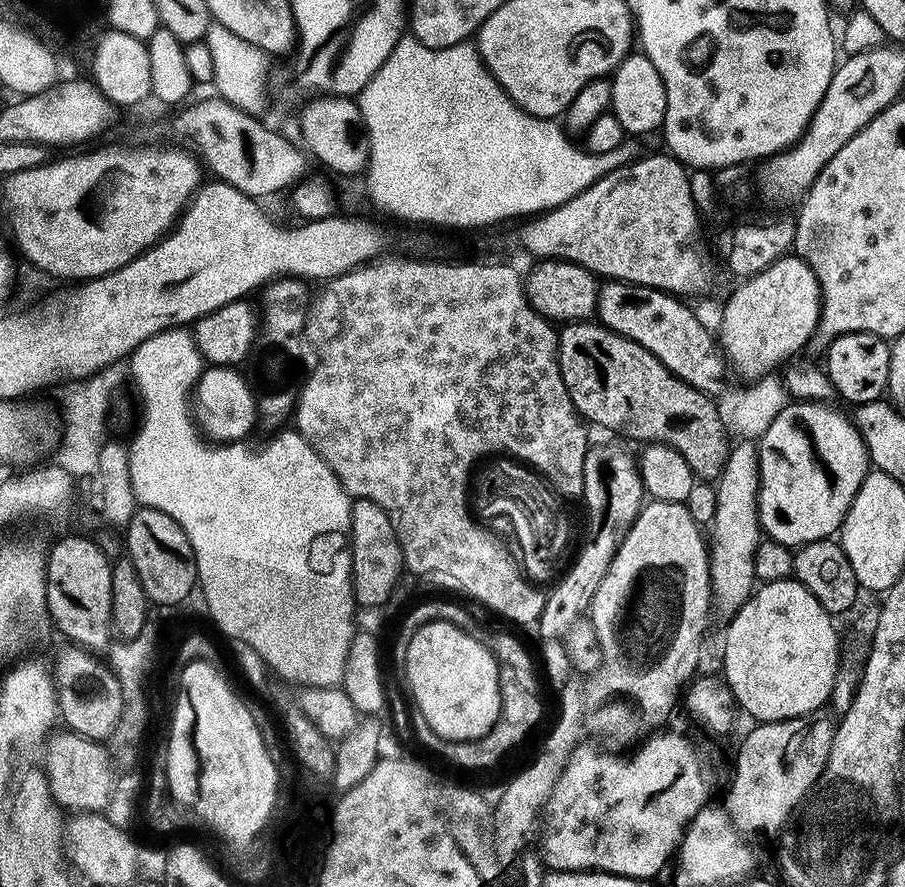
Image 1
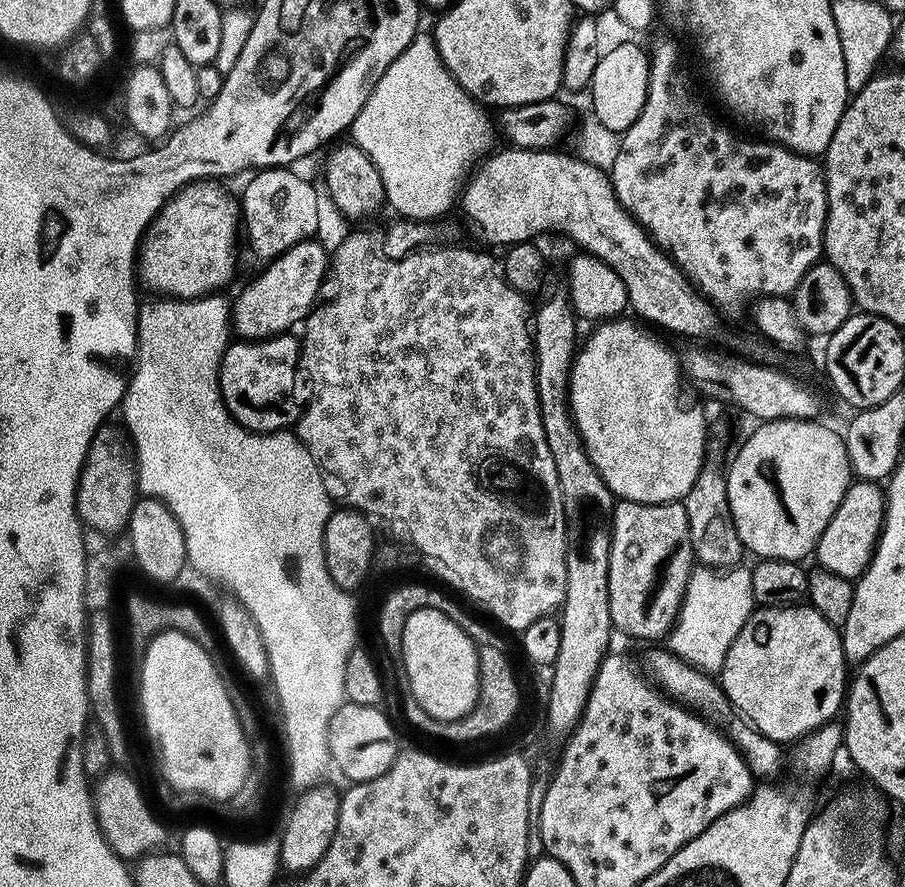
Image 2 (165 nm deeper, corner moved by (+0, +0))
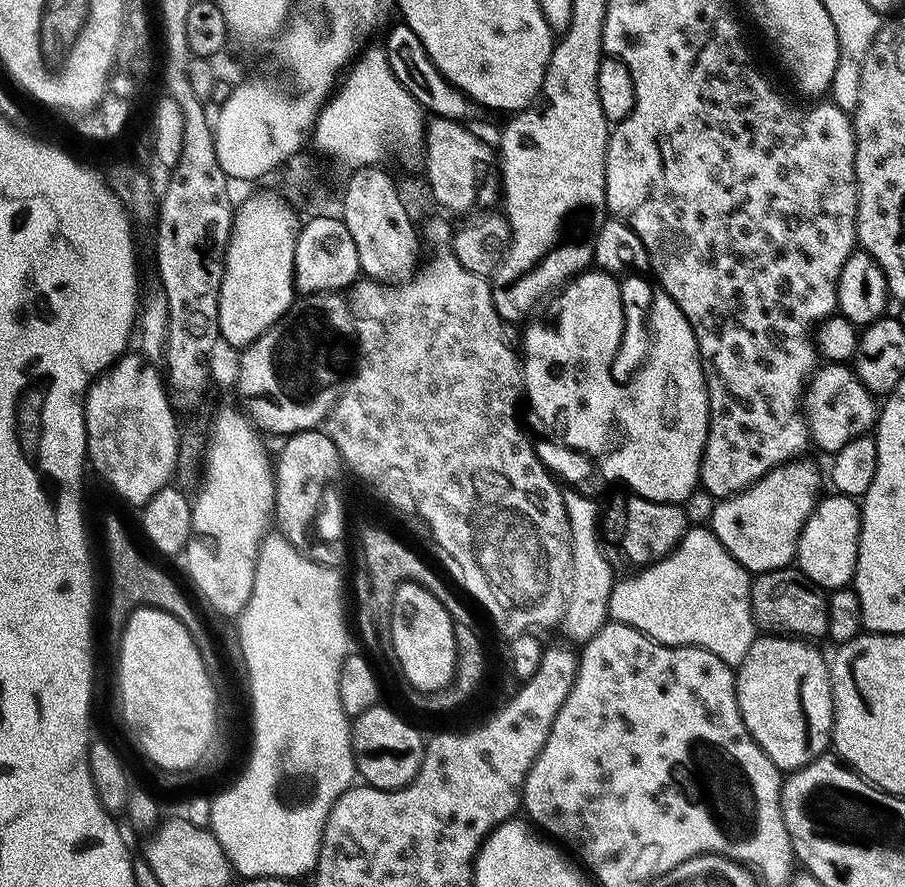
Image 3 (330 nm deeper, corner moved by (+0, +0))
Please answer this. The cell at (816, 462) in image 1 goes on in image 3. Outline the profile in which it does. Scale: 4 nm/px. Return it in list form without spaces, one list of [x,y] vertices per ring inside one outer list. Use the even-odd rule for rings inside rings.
[[[797,458],[771,468],[749,488],[723,497],[713,507],[710,529],[722,546],[752,574],[787,568],[796,559],[796,544],[820,492],[820,472],[808,461]]]

